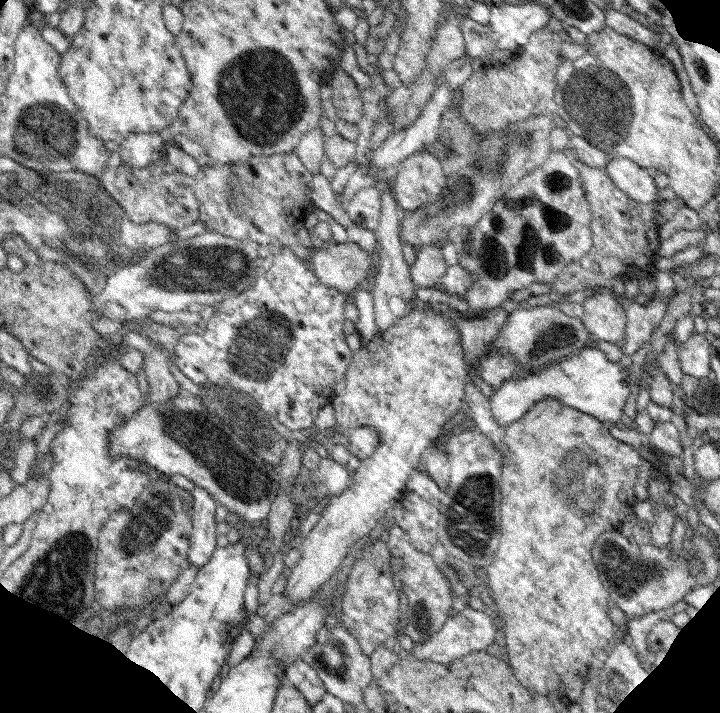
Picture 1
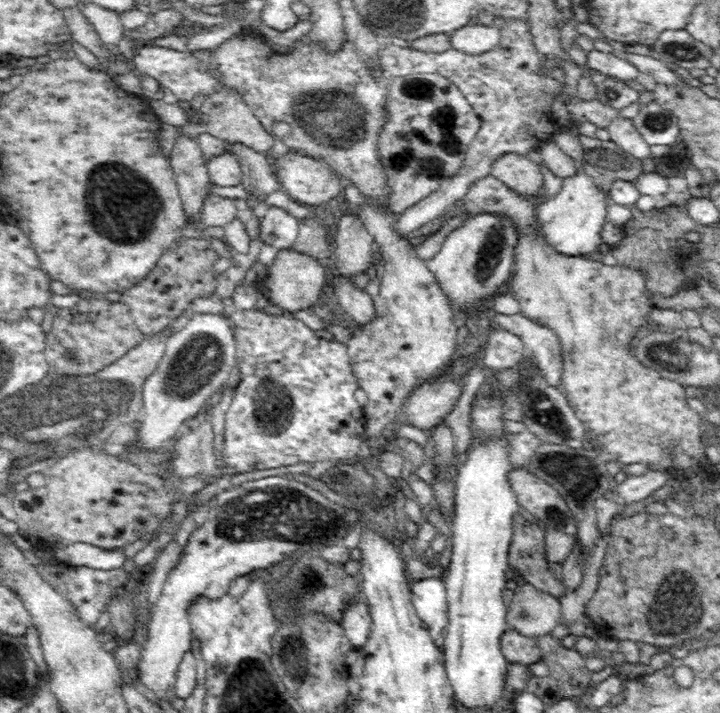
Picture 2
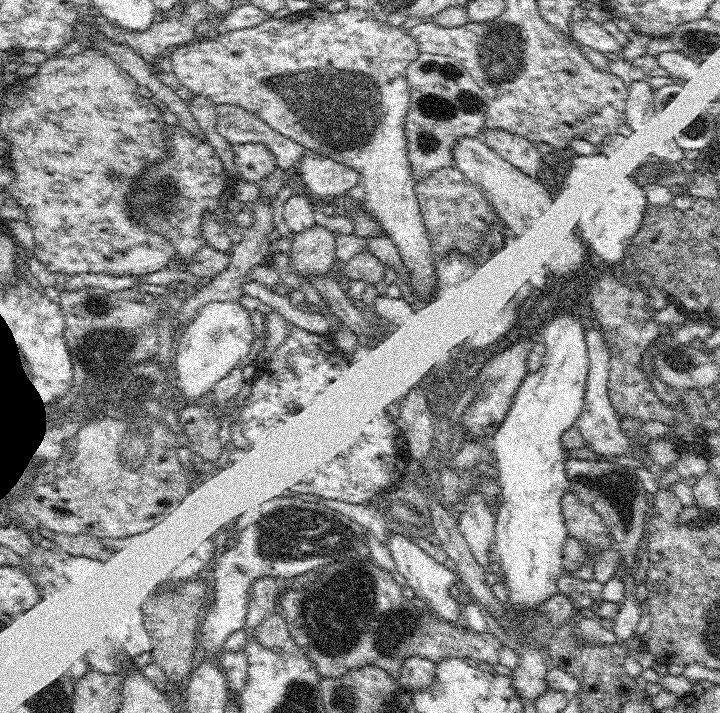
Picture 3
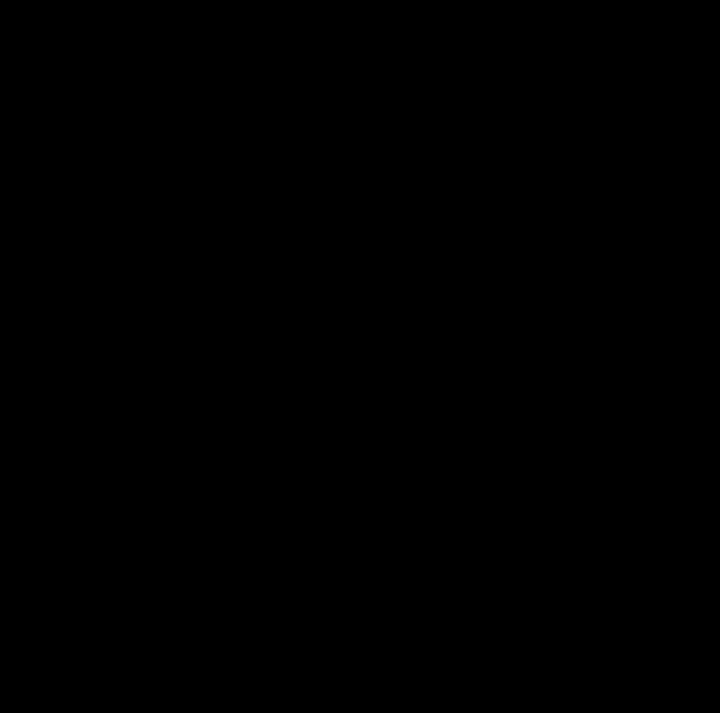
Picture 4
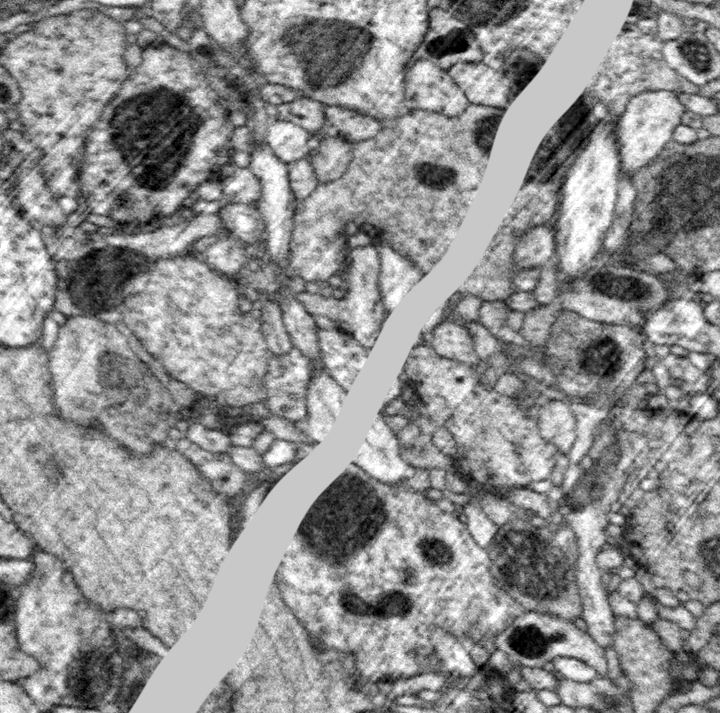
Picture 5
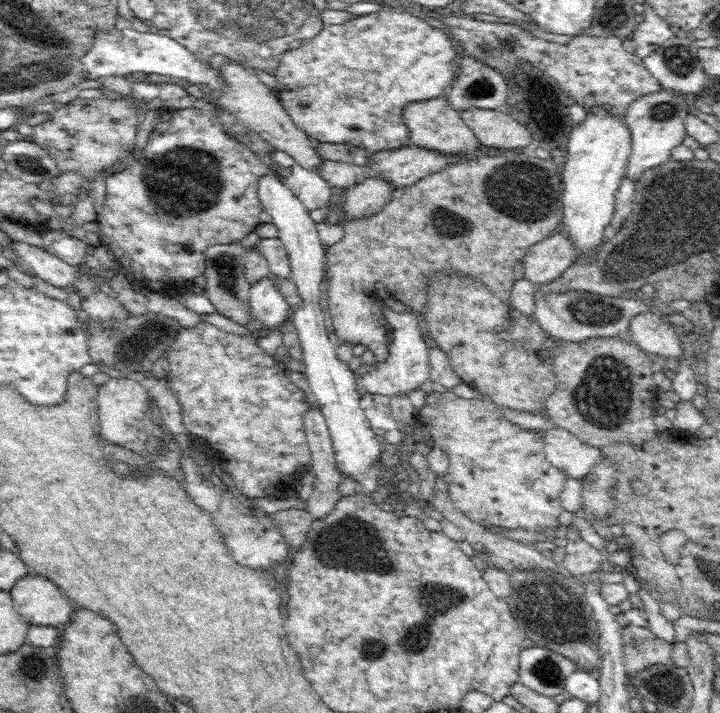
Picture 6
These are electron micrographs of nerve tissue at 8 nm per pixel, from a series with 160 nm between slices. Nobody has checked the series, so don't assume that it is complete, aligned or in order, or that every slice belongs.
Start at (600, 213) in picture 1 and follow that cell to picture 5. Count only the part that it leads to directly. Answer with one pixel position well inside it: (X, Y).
(616, 62)

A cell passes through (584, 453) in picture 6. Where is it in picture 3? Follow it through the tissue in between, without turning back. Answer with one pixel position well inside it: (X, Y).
(583, 523)

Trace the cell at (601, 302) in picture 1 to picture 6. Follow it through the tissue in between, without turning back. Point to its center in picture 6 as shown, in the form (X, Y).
(495, 129)

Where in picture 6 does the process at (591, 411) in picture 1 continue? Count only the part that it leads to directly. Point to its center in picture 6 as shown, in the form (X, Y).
(657, 122)

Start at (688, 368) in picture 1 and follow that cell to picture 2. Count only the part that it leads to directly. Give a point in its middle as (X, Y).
(625, 136)

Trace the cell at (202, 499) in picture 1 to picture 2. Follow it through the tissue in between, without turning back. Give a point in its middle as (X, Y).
(357, 623)

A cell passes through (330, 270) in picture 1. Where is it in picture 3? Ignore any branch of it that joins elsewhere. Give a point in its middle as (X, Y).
(313, 251)

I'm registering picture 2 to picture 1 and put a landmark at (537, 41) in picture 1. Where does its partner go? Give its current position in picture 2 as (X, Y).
(308, 0)

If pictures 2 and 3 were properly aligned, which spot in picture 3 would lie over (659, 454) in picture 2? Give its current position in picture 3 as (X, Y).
(704, 476)

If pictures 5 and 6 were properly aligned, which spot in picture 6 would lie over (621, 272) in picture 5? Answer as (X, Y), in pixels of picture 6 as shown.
(623, 301)

